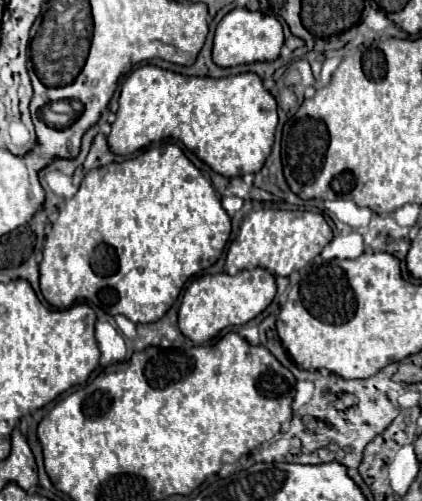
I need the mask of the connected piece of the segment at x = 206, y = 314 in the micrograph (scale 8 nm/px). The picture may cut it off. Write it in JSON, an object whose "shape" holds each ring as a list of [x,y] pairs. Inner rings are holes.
{"shape":[[[260,267],[250,271],[240,271],[234,277],[228,273],[202,275],[196,277],[182,295],[178,311],[178,327],[190,341],[202,345],[212,341],[222,329],[244,325],[256,315],[260,315],[272,303],[274,295],[276,295],[274,275]]]}

